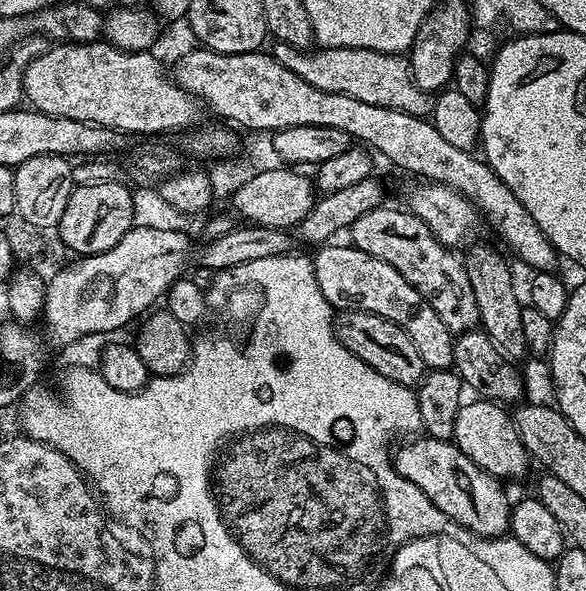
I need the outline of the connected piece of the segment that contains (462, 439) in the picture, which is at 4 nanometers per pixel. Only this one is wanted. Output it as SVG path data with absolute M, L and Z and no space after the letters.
M471 398L468 404L467 401L460 403L453 434L455 435L453 442L459 447L461 454L465 454L465 458L469 458L478 468L485 470L490 476L500 481L507 482L507 479L515 480L518 476L525 475L527 467L533 464L532 457L528 456L527 447L521 442L519 431L515 428L512 413L496 401Z

